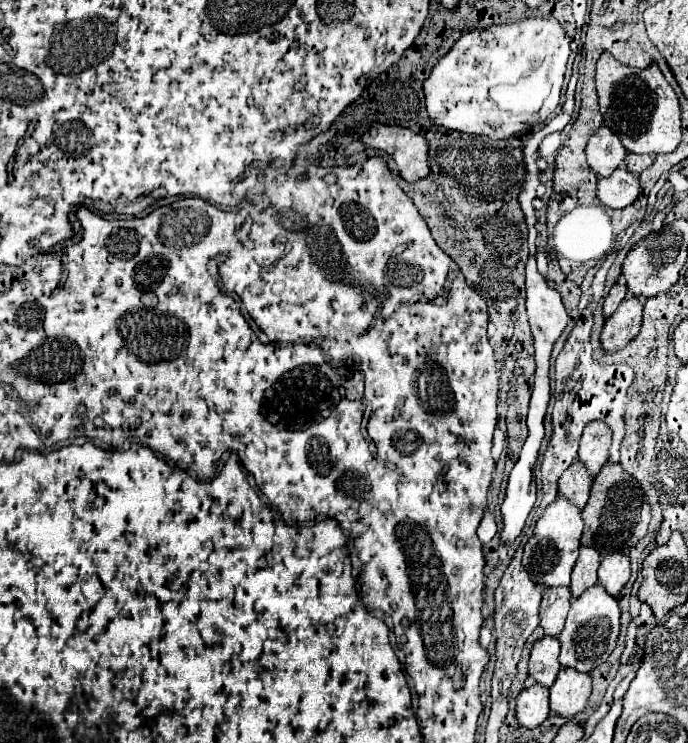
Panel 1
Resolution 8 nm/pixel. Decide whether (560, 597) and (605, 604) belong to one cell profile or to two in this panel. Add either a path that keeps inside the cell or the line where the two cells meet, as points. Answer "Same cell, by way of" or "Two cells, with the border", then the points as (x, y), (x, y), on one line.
Two cells, with the border (558, 638), (560, 636), (560, 633), (562, 632), (562, 629), (564, 628), (571, 607), (571, 600), (573, 600), (573, 598)

